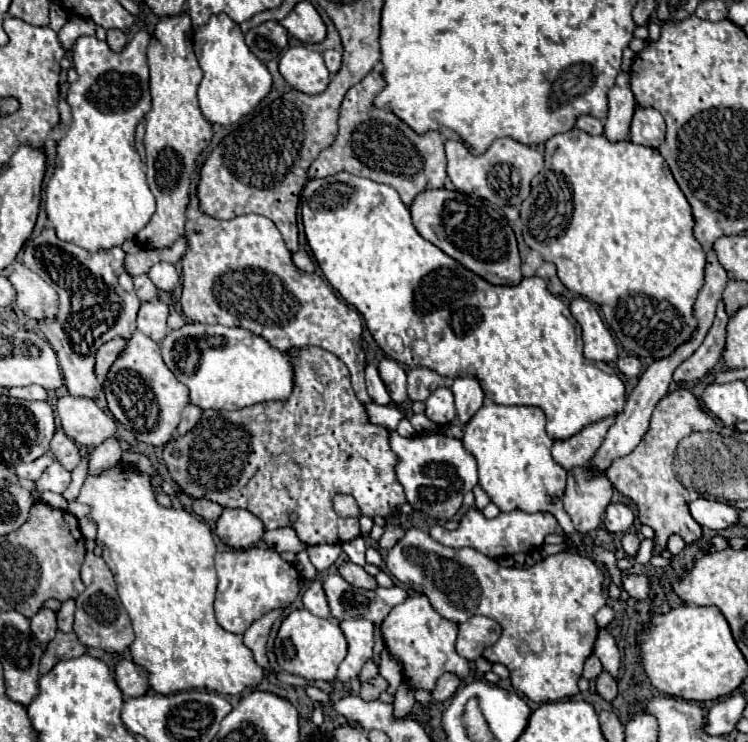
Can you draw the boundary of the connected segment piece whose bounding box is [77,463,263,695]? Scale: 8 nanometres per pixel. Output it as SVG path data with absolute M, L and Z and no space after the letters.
M125 463L103 469L97 475L89 473L77 501L91 507L89 517L97 525L97 545L103 549L103 559L113 571L119 599L129 613L135 631L135 641L129 651L133 661L147 669L151 689L161 695L189 689L237 695L263 679L263 669L255 663L251 649L243 645L243 637L229 635L217 627L213 615L213 595L217 589L217 547L211 529L201 519L183 509L161 507L155 501L151 477L137 473Z

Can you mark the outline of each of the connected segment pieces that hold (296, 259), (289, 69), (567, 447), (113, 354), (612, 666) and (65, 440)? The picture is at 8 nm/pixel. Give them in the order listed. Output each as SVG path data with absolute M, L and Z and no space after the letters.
M297 251L297 255L293 255L293 263L295 263L301 271L305 271L305 273L313 273L313 271L315 271L315 265L313 265L311 257L309 257L305 251Z
M295 45L285 51L279 61L279 71L293 89L299 89L307 95L323 93L331 79L321 53L303 45Z
M605 419L605 423L593 423L593 425L585 427L585 431L581 431L581 435L573 435L573 439L555 441L551 455L557 461L557 465L561 465L567 471L585 465L593 457L593 451L597 451L597 447L601 447L603 437L605 437L607 429L613 425L613 421L615 419Z
M111 339L97 349L97 353L95 353L95 375L99 381L105 379L105 373L113 365L113 359L117 359L117 355L121 353L121 347L125 347L125 339Z
M601 629L595 641L595 651L593 651L599 661L603 663L603 669L609 671L613 679L617 679L617 667L619 667L619 649L615 645L615 639L607 629Z
M59 429L59 431L53 435L53 439L51 439L51 451L53 451L55 459L57 459L67 471L75 469L77 463L81 461L81 453L79 453L77 445L75 445L73 439L69 439L61 429Z

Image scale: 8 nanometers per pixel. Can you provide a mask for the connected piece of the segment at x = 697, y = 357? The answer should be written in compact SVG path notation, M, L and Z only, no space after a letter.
M723 301L717 307L717 315L715 321L705 337L705 341L697 347L697 351L685 359L673 373L673 381L681 383L681 381L697 381L701 377L707 375L709 369L713 369L713 365L721 359L721 353L725 349L725 337L727 337L727 321L729 317L725 315L725 307Z

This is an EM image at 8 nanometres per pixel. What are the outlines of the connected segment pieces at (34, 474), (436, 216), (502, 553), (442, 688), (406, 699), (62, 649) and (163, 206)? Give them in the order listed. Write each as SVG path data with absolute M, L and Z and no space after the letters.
M47 453L47 455L43 455L43 457L39 457L39 459L31 461L31 463L17 465L17 477L37 481L37 479L41 477L41 473L43 473L43 471L53 463L53 461L55 461L55 459L53 459L53 455L51 455L51 453Z
M447 189L423 191L411 205L411 217L417 233L423 239L431 241L445 255L481 279L489 281L491 285L521 283L521 257L515 233L487 201Z
M469 509L465 513L465 517L461 519L459 529L449 531L441 525L433 525L429 531L429 535L441 545L447 545L453 549L471 547L471 549L475 549L491 559L501 559L507 555L515 555L519 551L531 553L535 549L541 549L545 535L550 533L567 536L551 513L525 513L521 509L515 509L511 513L499 513L499 517L495 517L495 519L485 519L485 515L479 509Z
M445 673L445 675L439 677L437 687L433 689L431 695L433 695L435 701L447 701L447 699L451 699L451 697L455 695L455 691L457 691L459 685L461 685L461 679L459 679L457 675L453 675L453 673Z
M401 683L397 689L397 695L395 695L395 701L393 701L393 717L395 715L397 715L395 719L407 717L411 713L413 705L415 705L415 697L413 697L411 689L405 683Z
M57 631L57 635L49 641L47 651L41 657L41 665L39 665L39 675L45 675L47 671L51 671L59 661L63 659L73 659L73 657L81 657L89 653L89 649L85 645L81 645L81 641L77 639L75 631L71 633L63 633Z
M181 13L175 17L163 17L153 33L147 49L147 61L151 71L151 97L153 107L145 117L145 149L147 149L147 183L157 201L157 211L151 221L137 233L137 243L143 249L171 247L185 229L185 209L189 203L189 179L195 169L195 159L211 141L211 123L203 117L197 103L197 89L203 71L197 63L193 43L189 39L191 17Z

